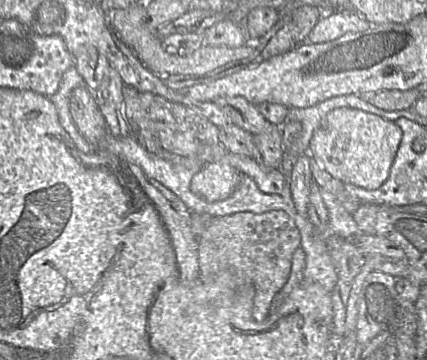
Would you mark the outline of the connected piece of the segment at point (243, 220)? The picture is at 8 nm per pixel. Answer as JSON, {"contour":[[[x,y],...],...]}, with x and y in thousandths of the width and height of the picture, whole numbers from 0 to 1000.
{"contour":[[[667,586],[555,589],[499,603],[461,672],[466,775],[539,800],[588,792],[595,803],[590,878],[614,892],[639,825],[674,772],[686,703],[703,683],[703,647]]]}

